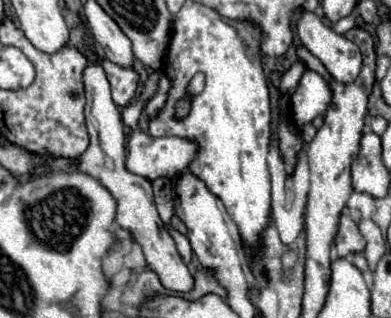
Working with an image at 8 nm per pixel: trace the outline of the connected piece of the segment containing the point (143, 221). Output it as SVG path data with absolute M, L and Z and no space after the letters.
M86 49L86 57L90 59L90 65L84 71L84 85L86 85L86 123L88 123L88 133L90 133L90 147L86 149L84 155L78 159L80 171L96 177L118 201L118 211L116 211L116 223L124 229L128 229L136 241L144 249L144 257L148 263L148 269L152 269L160 283L176 293L188 293L194 289L194 275L188 271L186 263L182 261L174 239L170 233L164 229L164 223L156 211L154 205L154 193L152 185L148 179L130 173L124 167L126 161L126 151L124 151L124 125L120 117L120 109L112 101L110 95L110 83L104 75L104 69L96 63L96 53L92 49Z

